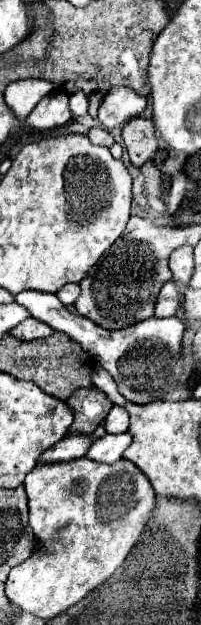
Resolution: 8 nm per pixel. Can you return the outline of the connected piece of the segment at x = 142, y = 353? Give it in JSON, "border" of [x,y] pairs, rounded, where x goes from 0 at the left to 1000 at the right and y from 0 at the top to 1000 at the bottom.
{"border":[[[109,466],[80,472],[80,482],[119,488],[169,510],[239,517],[269,530],[328,533],[348,542],[408,552],[567,603],[587,626],[657,645],[756,645],[776,638],[816,638],[816,632],[876,619],[905,600],[915,517],[896,507],[826,507],[826,510],[746,507],[627,526],[537,530],[418,510],[408,504],[338,501],[338,494],[299,485],[299,478],[269,469]]]}

